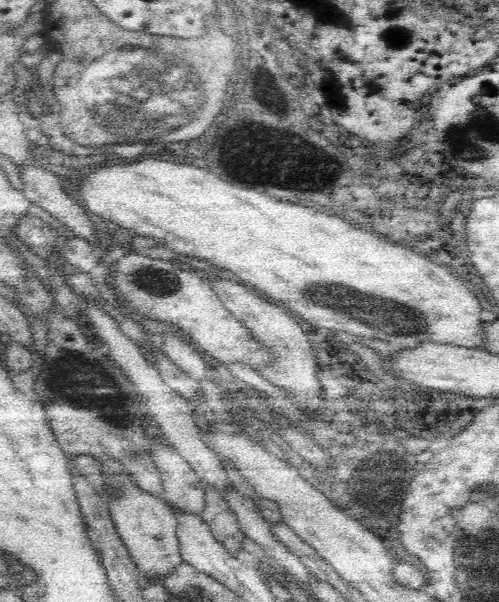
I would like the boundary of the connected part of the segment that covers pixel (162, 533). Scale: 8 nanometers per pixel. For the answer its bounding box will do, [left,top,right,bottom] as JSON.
[102,460,182,577]

